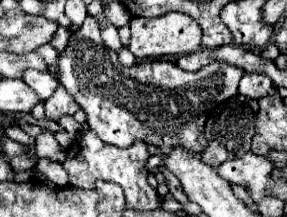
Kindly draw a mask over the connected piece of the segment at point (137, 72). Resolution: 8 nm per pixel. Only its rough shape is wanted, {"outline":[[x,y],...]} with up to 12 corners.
{"outline":[[88,16],[58,82],[118,148],[200,154],[244,70],[132,68]]}

